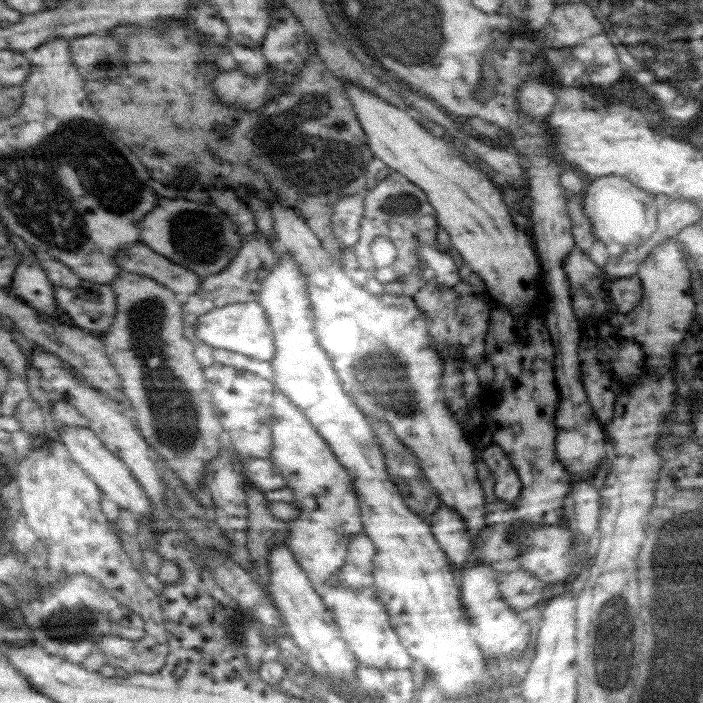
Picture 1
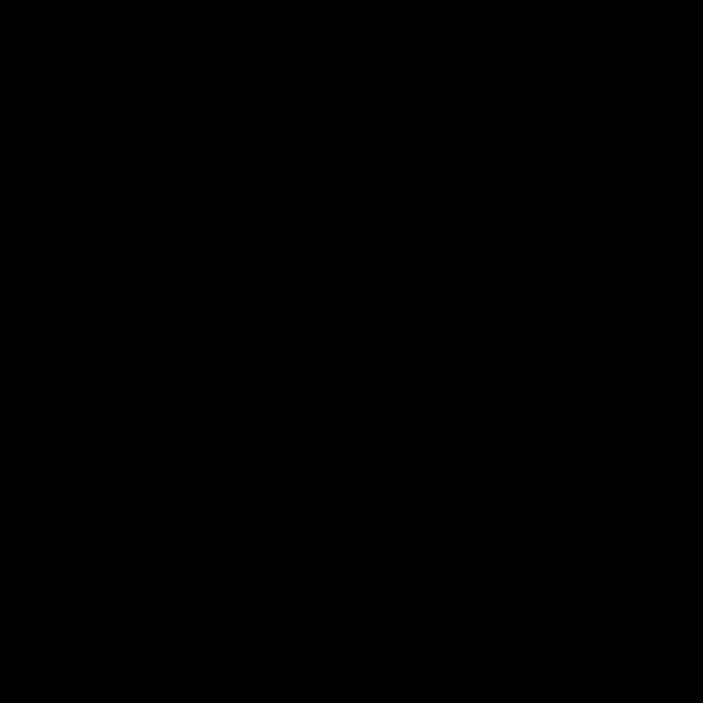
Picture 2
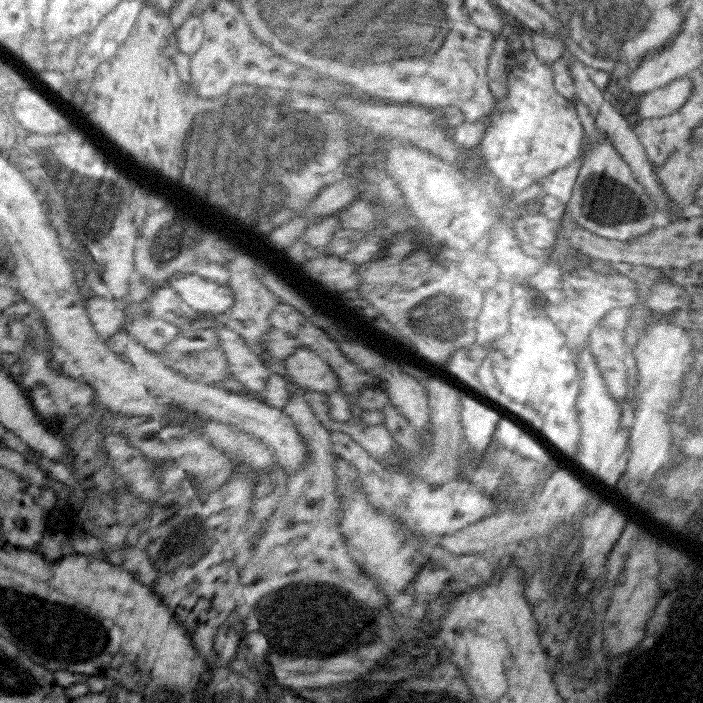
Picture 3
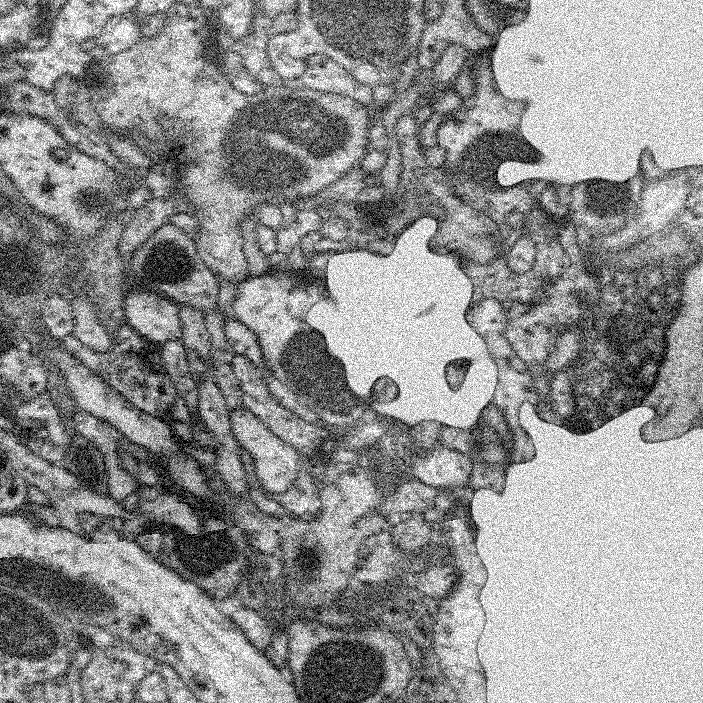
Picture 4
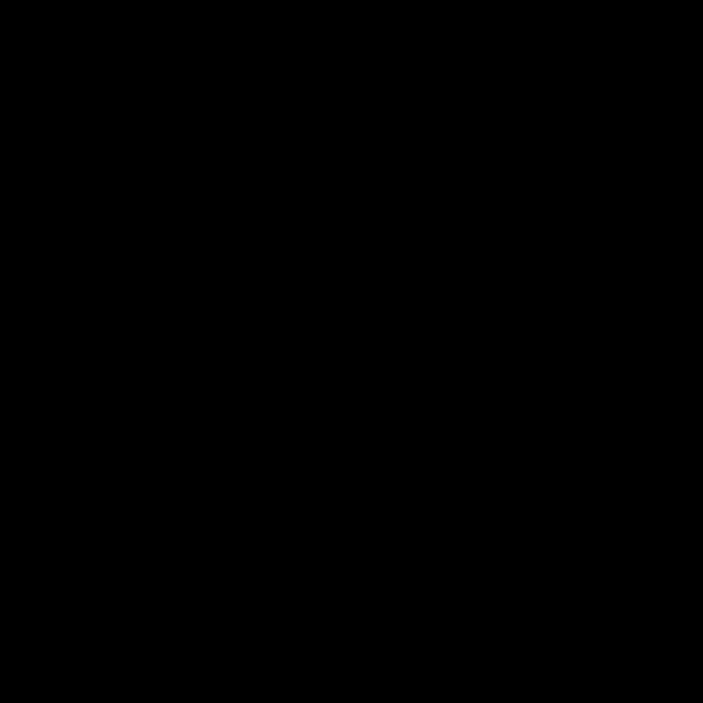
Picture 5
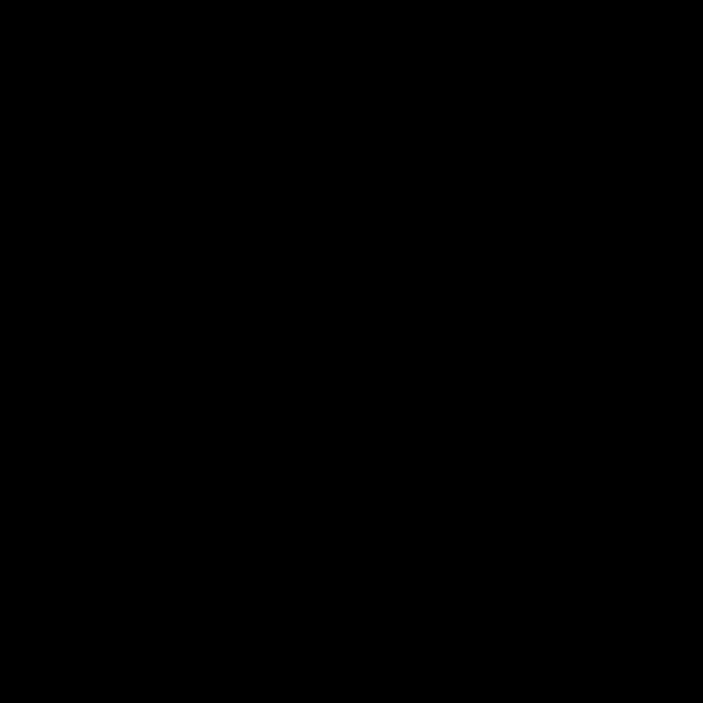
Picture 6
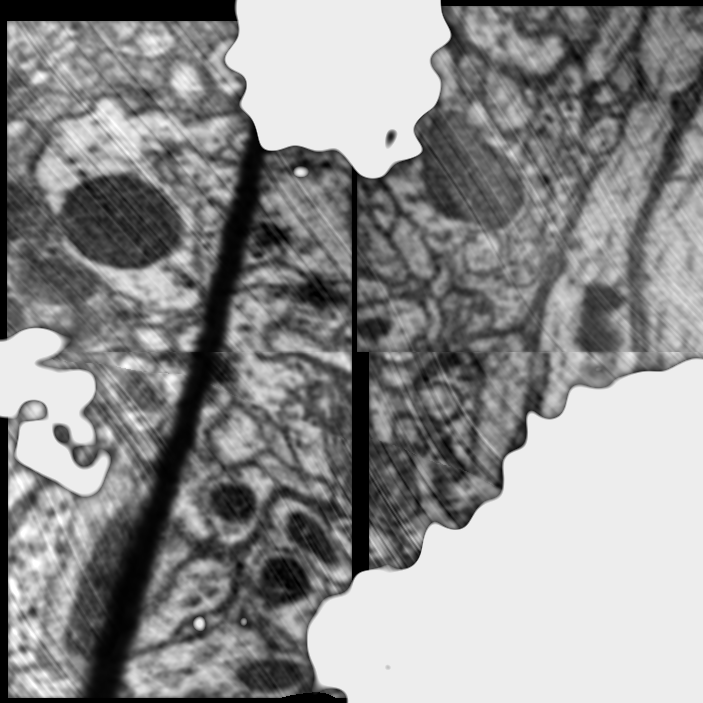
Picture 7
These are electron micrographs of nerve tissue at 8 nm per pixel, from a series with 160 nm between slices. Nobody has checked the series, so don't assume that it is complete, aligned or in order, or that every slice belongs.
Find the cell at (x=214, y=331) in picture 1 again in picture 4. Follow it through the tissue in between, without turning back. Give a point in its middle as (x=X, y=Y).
(x=154, y=318)

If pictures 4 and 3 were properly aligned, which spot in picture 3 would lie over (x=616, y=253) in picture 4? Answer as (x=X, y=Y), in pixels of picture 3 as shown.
(x=624, y=249)

